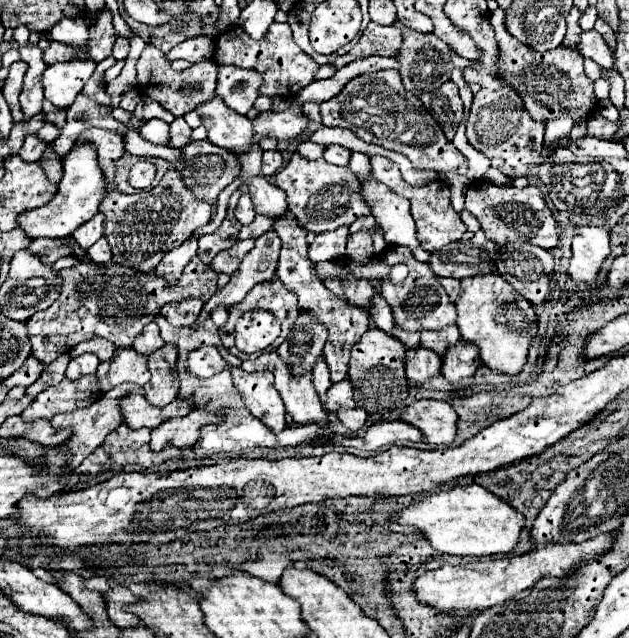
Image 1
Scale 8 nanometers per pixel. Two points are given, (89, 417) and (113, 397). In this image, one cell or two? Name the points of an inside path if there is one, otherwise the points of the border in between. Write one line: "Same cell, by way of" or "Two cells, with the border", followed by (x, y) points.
Same cell, by way of (102, 405)

